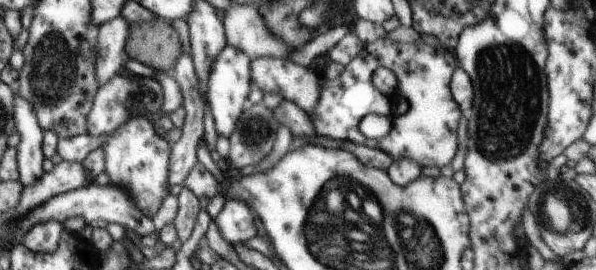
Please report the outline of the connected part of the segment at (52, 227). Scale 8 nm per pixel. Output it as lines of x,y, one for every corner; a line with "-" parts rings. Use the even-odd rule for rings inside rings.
49,221
33,225
24,236
23,244
34,253
52,254
58,250
61,237
65,235
62,223

